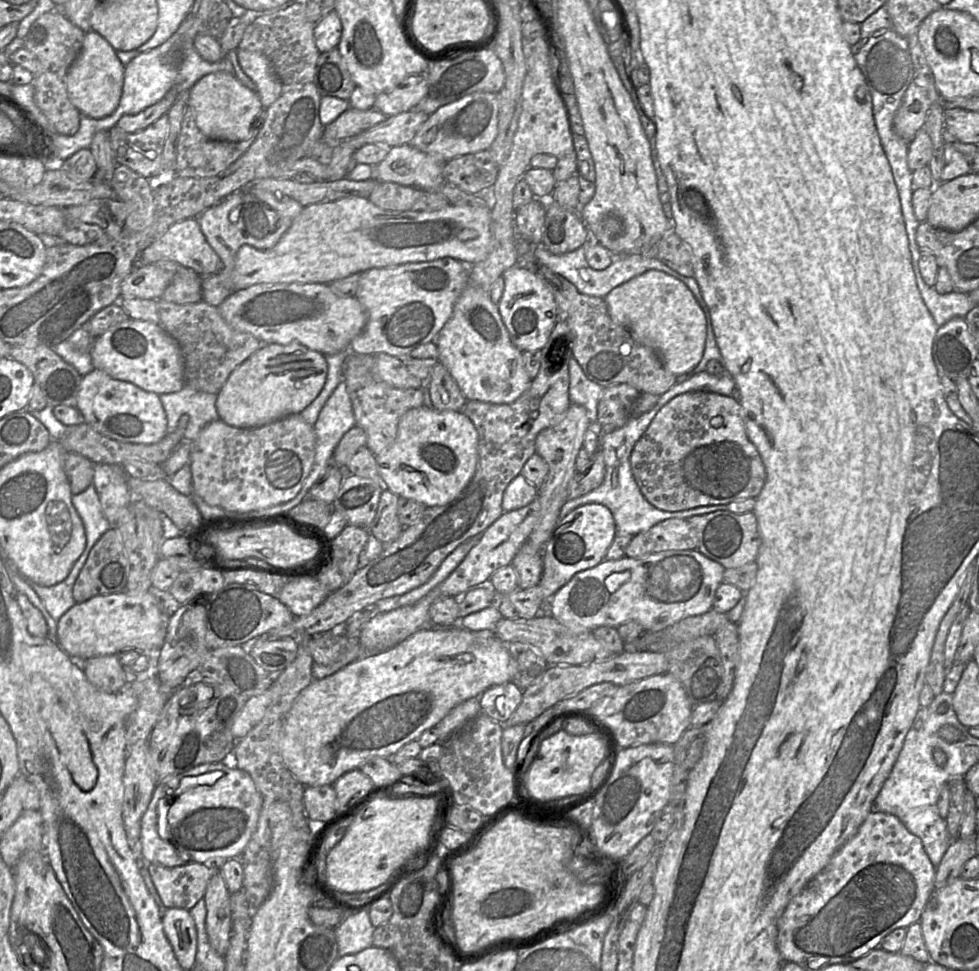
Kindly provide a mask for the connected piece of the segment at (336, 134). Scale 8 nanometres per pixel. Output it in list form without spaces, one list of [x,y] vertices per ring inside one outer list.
[[[349,107],[337,119],[323,128],[323,140],[335,148],[344,139],[349,139],[387,118],[375,108],[359,110]]]

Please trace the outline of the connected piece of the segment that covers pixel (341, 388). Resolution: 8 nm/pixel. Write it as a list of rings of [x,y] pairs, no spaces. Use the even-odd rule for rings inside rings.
[[[341,381],[333,393],[327,399],[321,409],[317,421],[313,425],[316,436],[316,452],[313,467],[304,481],[302,488],[307,488],[307,494],[312,485],[325,473],[332,464],[332,456],[335,448],[343,435],[356,425],[351,399],[347,392],[345,381]]]

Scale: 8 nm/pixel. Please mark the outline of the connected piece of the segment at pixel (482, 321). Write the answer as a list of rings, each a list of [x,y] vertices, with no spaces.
[[[469,281],[452,314],[435,337],[439,362],[456,381],[467,400],[494,404],[509,404],[518,399],[530,386],[522,352],[513,345],[499,314],[498,305],[490,300],[489,292]]]

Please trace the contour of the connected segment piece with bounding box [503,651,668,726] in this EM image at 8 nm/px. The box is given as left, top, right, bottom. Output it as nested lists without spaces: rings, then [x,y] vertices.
[[[623,651],[614,654],[608,659],[578,666],[549,666],[542,675],[523,690],[523,698],[520,705],[503,725],[525,725],[540,716],[545,710],[595,684],[609,682],[617,686],[623,686],[647,677],[667,673],[667,670],[668,661],[666,655],[648,651]]]

